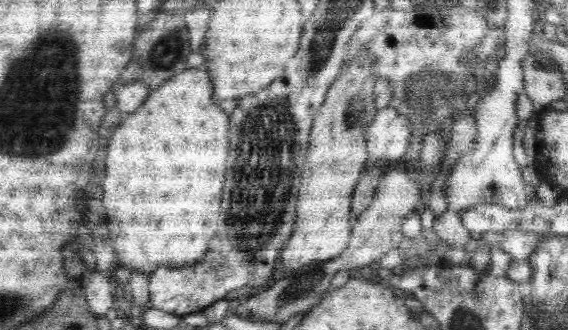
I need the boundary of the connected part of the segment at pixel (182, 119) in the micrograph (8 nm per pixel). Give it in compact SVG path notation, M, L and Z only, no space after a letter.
M186 69L164 80L134 112L124 115L108 142L102 198L108 210L106 220L114 256L120 258L123 268L150 274L166 258L176 264L194 264L208 254L210 242L224 230L220 198L228 156L228 129L229 115L212 100L212 82L204 70Z

